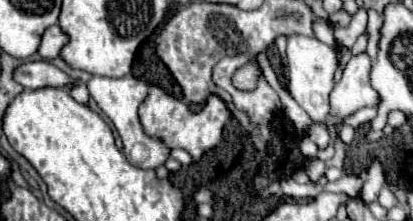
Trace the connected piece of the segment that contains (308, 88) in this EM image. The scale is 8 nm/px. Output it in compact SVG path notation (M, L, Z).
M291 35L287 37L287 57L289 57L289 95L309 113L309 117L317 121L325 121L329 113L329 93L335 85L333 77L339 65L337 49L321 43L315 37Z

